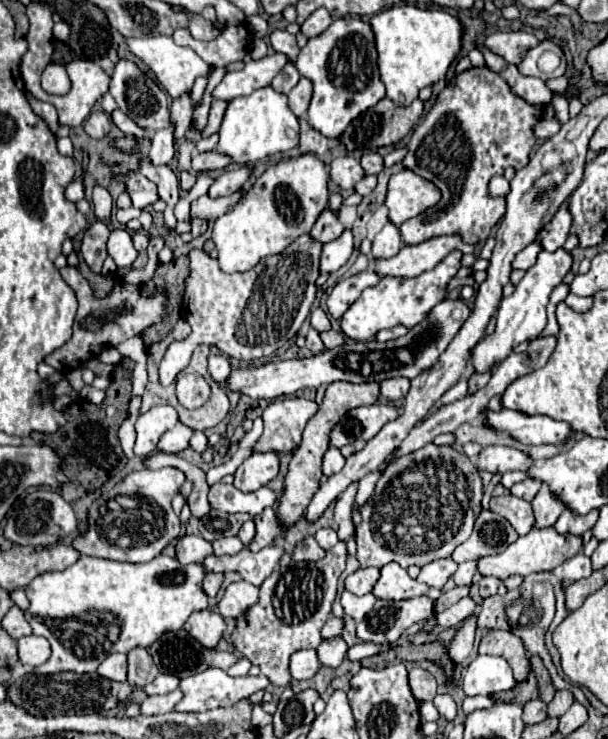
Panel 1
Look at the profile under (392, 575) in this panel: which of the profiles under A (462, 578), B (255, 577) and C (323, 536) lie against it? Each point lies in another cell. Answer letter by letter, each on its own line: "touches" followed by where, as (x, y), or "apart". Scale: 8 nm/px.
A: apart
B: apart
C: apart

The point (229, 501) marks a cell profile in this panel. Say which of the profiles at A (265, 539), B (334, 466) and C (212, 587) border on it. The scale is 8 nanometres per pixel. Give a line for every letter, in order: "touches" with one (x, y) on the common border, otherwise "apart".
A: touches (263, 510)
B: apart
C: apart

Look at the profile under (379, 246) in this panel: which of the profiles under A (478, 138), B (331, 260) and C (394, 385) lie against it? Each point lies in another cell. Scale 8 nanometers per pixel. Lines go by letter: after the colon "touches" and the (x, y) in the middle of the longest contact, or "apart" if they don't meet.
A: touches (400, 236)
B: apart
C: apart

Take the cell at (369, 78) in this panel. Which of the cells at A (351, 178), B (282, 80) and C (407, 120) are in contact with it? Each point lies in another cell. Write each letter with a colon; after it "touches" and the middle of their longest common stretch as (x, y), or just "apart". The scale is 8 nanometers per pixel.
A: apart
B: touches (298, 70)
C: touches (360, 113)

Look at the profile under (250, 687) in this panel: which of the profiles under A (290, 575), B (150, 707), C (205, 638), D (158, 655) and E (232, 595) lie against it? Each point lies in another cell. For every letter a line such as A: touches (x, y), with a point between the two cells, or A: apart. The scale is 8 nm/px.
A: touches (265, 676)
B: touches (180, 699)
C: apart
D: touches (203, 670)
E: apart

